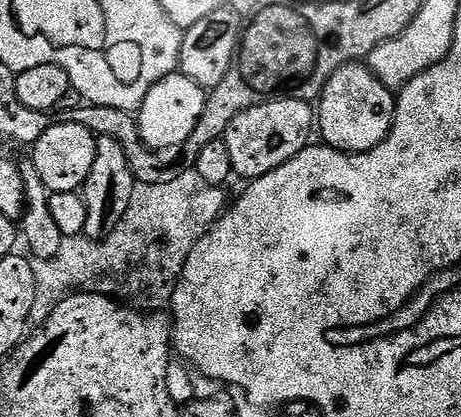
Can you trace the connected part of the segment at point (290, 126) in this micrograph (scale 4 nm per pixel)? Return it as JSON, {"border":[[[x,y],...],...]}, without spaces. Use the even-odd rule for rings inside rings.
{"border":[[[271,97],[248,111],[242,111],[229,125],[225,136],[232,172],[238,178],[240,175],[243,181],[250,181],[285,165],[312,142],[311,131],[313,135],[316,119],[312,104],[300,99]]]}

